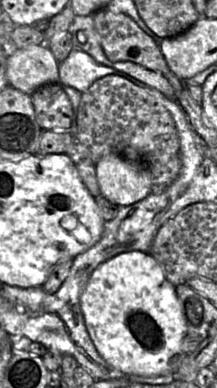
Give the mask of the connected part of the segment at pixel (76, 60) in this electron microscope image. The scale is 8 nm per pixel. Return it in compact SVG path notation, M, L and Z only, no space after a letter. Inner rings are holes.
M73 49L69 56L59 62L59 81L62 86L71 86L85 93L97 80L116 75L128 79L120 70L102 65L86 52Z

